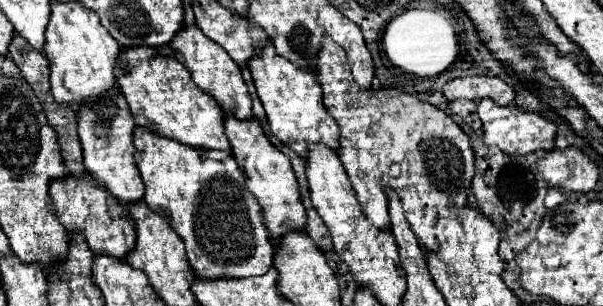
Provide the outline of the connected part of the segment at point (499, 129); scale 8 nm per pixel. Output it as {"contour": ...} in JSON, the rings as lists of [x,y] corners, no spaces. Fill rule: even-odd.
{"contour":[[[482,99],[478,103],[478,115],[482,119],[482,129],[484,129],[484,143],[486,145],[496,145],[508,155],[528,155],[538,149],[550,151],[554,149],[554,135],[556,135],[556,125],[530,111],[518,111],[516,107],[500,107],[492,99]]]}

